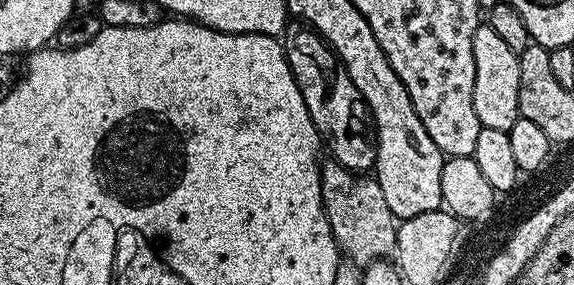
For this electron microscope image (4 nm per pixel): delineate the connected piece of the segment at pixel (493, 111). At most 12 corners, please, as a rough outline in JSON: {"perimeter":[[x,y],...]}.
{"perimeter":[[490,23],[473,34],[473,110],[489,130],[521,119],[519,57]]}

